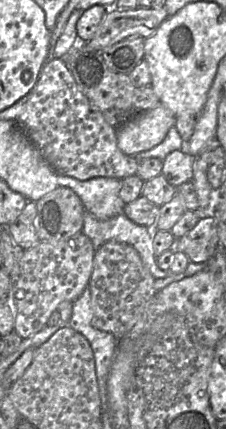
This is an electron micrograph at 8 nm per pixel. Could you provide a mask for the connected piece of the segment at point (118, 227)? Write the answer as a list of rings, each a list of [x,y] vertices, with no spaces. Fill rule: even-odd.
[[[124,213],[100,221],[103,241],[124,242],[133,246],[139,253],[144,265],[156,279],[163,279],[169,271],[160,269],[153,250],[153,230],[131,221]]]

